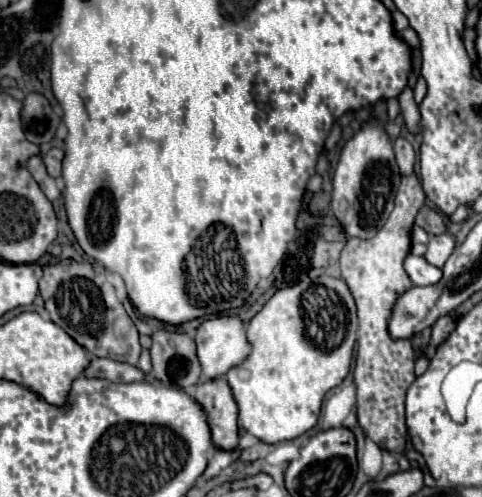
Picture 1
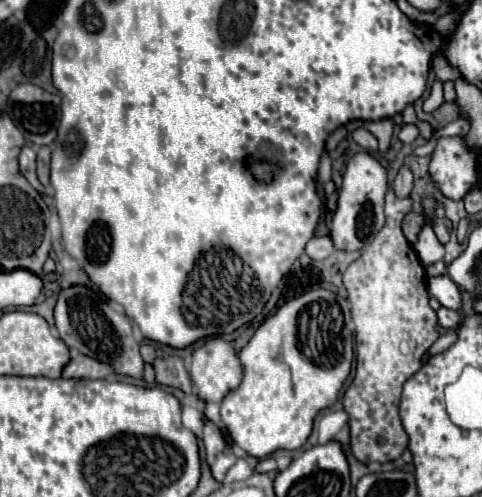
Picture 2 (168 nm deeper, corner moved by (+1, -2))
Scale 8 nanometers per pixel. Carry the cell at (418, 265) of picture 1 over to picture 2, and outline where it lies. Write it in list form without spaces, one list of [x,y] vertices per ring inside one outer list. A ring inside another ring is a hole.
[[[437,275],[427,279],[427,291],[433,295],[443,307],[461,309],[461,293],[457,291],[455,283],[447,275]]]

